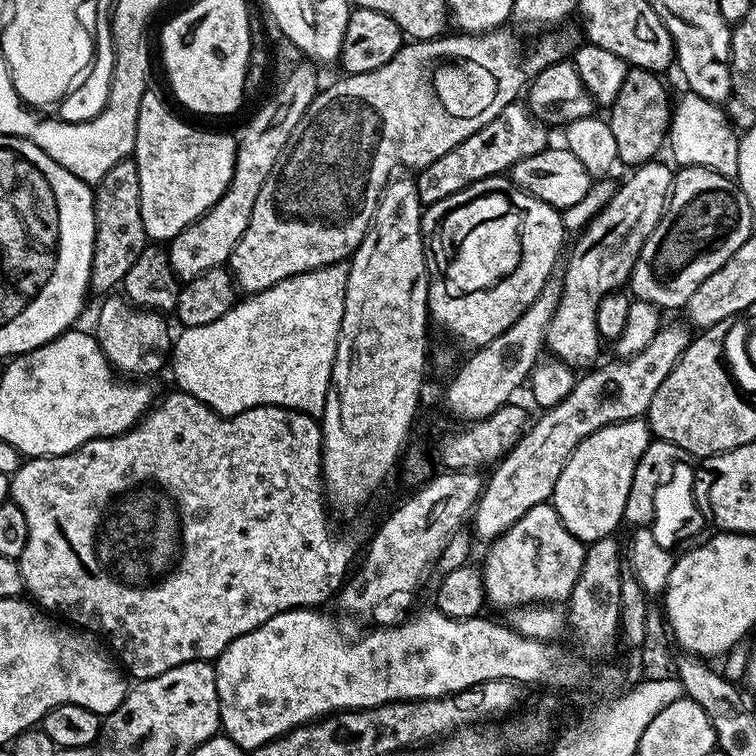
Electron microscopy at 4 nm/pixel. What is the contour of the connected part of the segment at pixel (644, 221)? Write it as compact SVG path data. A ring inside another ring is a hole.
M649 162L641 164L635 169L636 172L612 197L608 200L608 205L589 222L584 228L584 233L580 236L580 241L572 248L572 257L568 260L568 265L562 271L562 294L558 306L552 312L548 335L546 337L546 348L555 359L561 360L563 364L579 366L579 364L591 365L596 355L600 352L602 341L596 329L596 311L602 298L606 298L612 292L623 289L629 283L634 262L654 226L664 213L664 207L668 204L668 196L672 193L673 169L668 169L661 162Z

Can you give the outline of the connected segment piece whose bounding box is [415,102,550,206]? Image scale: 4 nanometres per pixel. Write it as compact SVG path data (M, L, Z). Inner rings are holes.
M517 102L506 106L502 114L494 118L494 122L486 122L486 126L470 134L466 142L458 142L454 150L446 150L442 158L434 158L430 166L419 169L415 182L421 205L442 202L442 198L458 194L458 190L466 190L466 186L474 182L507 173L518 162L522 162L522 158L534 158L534 154L549 147L548 132L546 125L533 116L527 103Z

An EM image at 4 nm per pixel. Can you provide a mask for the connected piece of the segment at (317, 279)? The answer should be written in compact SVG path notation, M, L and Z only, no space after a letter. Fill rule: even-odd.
M343 263L328 264L324 268L315 268L309 272L303 272L297 276L286 278L282 282L278 282L261 292L251 293L247 298L233 304L229 312L222 314L222 318L218 318L206 326L184 328L181 331L181 336L179 333L175 337L170 353L170 372L172 368L172 376L176 379L175 387L181 392L189 392L191 396L198 398L206 407L213 408L219 416L237 416L251 408L257 408L263 404L273 404L279 408L293 408L299 412L306 413L307 416L323 417L330 378L332 377L332 367L336 357L336 347L338 346L338 334L342 326L342 310L344 309L347 281L348 269Z

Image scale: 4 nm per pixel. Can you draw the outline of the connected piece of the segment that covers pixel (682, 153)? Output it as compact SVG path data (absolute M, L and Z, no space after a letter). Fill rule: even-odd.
M685 91L677 106L673 107L666 137L670 150L679 167L701 165L712 168L723 176L735 177L738 170L739 135L721 105L706 101L692 91Z

